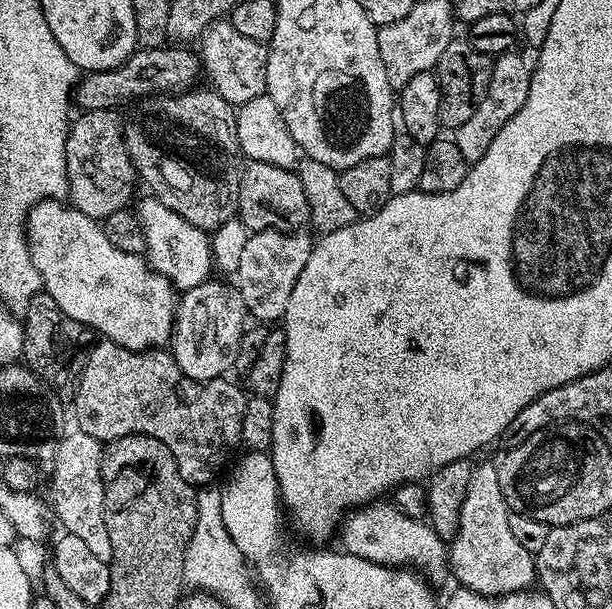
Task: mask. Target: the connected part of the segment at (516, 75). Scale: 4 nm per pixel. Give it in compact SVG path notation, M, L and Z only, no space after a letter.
M512 50L494 57L489 74L489 90L485 90L485 98L481 98L481 106L473 110L471 117L465 121L465 126L454 129L454 142L468 165L476 164L481 158L485 158L485 150L493 146L493 138L497 138L501 126L505 126L505 122L509 122L509 118L513 118L513 114L517 114L521 106L525 106L525 98L529 98L533 68L517 53L518 51Z

